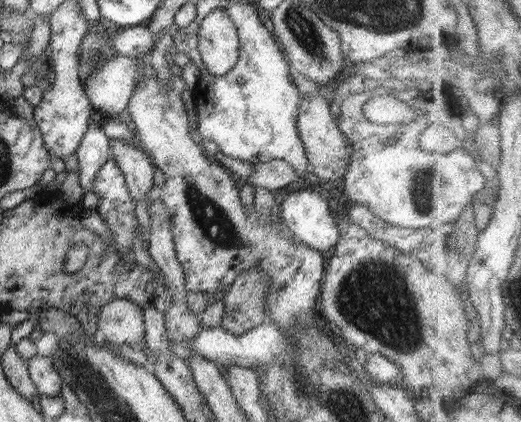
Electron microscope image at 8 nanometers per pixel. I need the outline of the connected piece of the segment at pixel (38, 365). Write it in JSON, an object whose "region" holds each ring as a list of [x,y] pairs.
{"region":[[[35,355],[27,360],[27,369],[39,395],[50,397],[61,395],[64,381],[52,357]]]}

